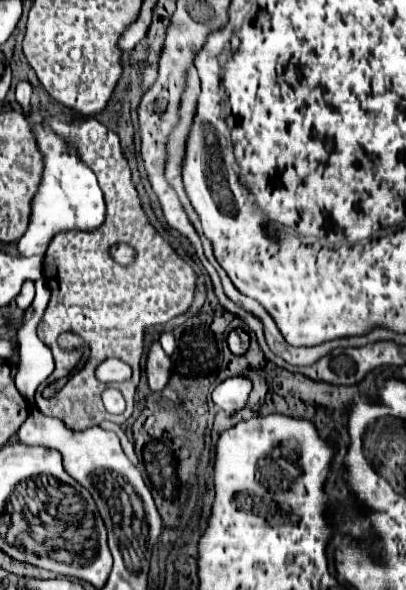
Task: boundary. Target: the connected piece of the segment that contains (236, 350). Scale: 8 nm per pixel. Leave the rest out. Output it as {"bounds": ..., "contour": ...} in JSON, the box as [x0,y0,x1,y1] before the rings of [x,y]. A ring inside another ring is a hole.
{"bounds":[227,328,251,354],"contour":[[[235,328],[229,338],[227,338],[227,344],[229,344],[229,350],[233,354],[245,354],[249,350],[249,344],[251,344],[251,338],[249,334],[243,330],[243,328]]]}

